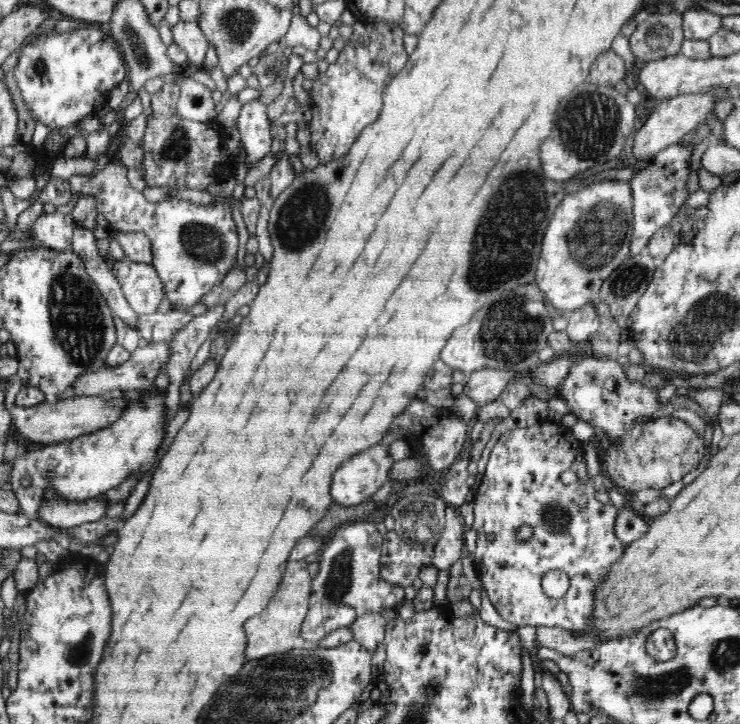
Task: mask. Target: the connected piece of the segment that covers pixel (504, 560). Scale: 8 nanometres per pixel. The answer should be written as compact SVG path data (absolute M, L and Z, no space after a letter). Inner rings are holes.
M550 420L537 423L530 427L508 430L500 435L500 438L492 448L486 465L486 470L481 478L481 483L472 495L472 509L470 512L474 515L473 528L476 529L478 536L474 552L474 570L480 577L481 582L483 582L487 596L496 608L498 614L500 614L505 621L515 624L516 627L520 625L528 626L528 624L530 624L530 626L535 627L548 626L562 628L569 631L580 631L585 629L593 619L591 614L593 611L593 592L595 586L607 577L610 567L622 556L626 547L615 535L615 524L616 518L618 518L618 509L610 504L604 505L600 503L596 497L594 497L594 493L597 491L597 488L595 487L594 477L590 478L588 477L588 473L586 473L587 465L586 459L584 459L585 447L583 443L583 441L578 440L574 434L572 434L571 428ZM568 470L572 470L572 472L574 472L577 476L576 482L572 484L565 484L560 479L562 472L568 472ZM522 525L532 527L532 538L530 538L530 540L526 540L526 542L518 542L515 539L515 532L517 531L517 528ZM490 533L494 534L493 540L490 540L487 537ZM548 570L562 570L562 572L566 572L566 574L570 577L568 592L566 592L562 598L550 598L544 594L544 591L540 586L540 582L542 582L542 578L544 578L544 574L546 574Z

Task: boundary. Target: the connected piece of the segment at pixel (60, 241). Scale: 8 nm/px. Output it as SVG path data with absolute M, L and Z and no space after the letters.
M44 212L35 222L36 226L34 226L32 232L44 247L53 251L64 252L71 249L74 222L70 213Z

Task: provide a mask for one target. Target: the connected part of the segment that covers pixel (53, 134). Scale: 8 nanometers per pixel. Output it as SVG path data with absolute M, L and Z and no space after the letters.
M82 25L72 32L64 32L64 34L57 34L54 31L50 34L42 34L36 40L32 40L32 44L21 48L13 76L33 119L50 128L49 135L42 146L43 152L50 162L63 156L63 150L69 141L60 130L72 128L76 122L81 122L88 114L100 112L108 103L110 91L127 78L126 63L118 51L114 38L100 28L83 27Z

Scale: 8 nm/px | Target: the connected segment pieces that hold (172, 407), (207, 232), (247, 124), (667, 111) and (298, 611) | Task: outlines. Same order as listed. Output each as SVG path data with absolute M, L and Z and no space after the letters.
M216 304L214 308L208 309L203 316L196 316L192 322L185 324L171 338L169 342L169 361L167 368L163 371L169 377L169 386L165 390L164 405L166 405L166 421L168 424L176 417L178 412L179 389L190 370L190 362L198 352L200 345L206 340L213 326L218 325L225 312L225 306Z
M116 155L115 158L109 158L108 164L91 177L90 174L70 176L70 190L77 192L80 198L96 199L96 209L108 220L111 232L129 230L150 238L153 255L151 266L162 279L170 303L187 308L198 304L214 286L222 283L237 264L239 238L230 213L230 203L220 199L204 206L177 197L164 202L148 202L143 192L130 185L127 170Z
M258 99L242 104L237 126L241 134L242 148L247 154L242 167L246 170L257 166L257 163L270 154L272 135L268 123L267 106Z
M712 91L704 94L690 94L675 96L671 99L659 100L646 122L632 135L632 156L639 161L648 161L658 151L678 143L682 136L690 130L698 128L700 122L706 121L706 116L713 113L717 98Z
M304 559L288 562L280 588L272 596L268 608L260 612L260 616L254 616L246 622L246 636L248 636L248 648L246 648L246 660L256 660L276 653L284 653L294 648L294 640L300 636L302 622L308 612L308 602L312 592L312 576L308 573L308 563Z

